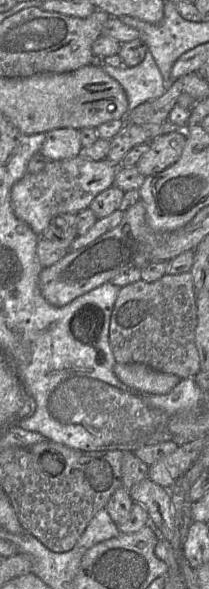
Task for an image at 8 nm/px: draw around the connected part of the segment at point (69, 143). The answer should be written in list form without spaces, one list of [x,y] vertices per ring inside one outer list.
[[[74,128],[54,129],[46,133],[46,139],[40,151],[53,161],[82,155],[80,131]]]

